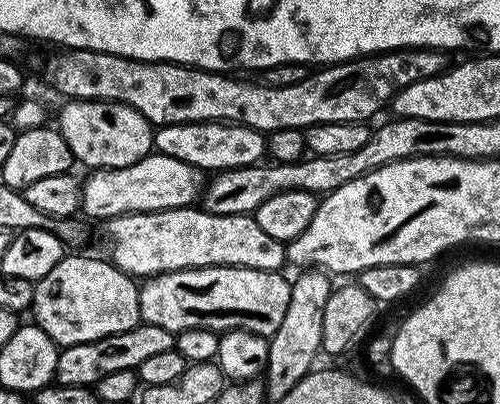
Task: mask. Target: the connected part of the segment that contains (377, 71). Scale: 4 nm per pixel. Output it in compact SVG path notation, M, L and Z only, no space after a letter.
M62 48L46 63L45 81L49 85L54 85L62 93L62 98L65 99L72 99L74 101L118 101L119 103L123 103L127 107L139 111L139 115L146 117L149 120L149 124L154 127L160 127L162 125L182 125L183 123L203 123L204 121L223 121L235 125L246 125L268 135L275 131L283 131L283 127L306 130L313 125L322 125L323 123L347 123L348 121L368 122L370 120L368 117L375 116L384 105L386 108L392 102L395 94L403 91L403 87L411 87L411 83L419 83L419 79L431 79L435 75L445 72L451 64L451 58L449 57L450 54L448 52L439 49L391 49L388 53L371 53L367 57L357 57L354 61L340 61L338 65L327 65L318 68L316 71L310 72L309 77L303 79L303 83L291 83L291 87L263 87L253 79L240 81L237 75L212 73L209 69L195 69L191 65L176 65L174 61L136 61L130 57L120 57L119 55L111 55L103 51Z

